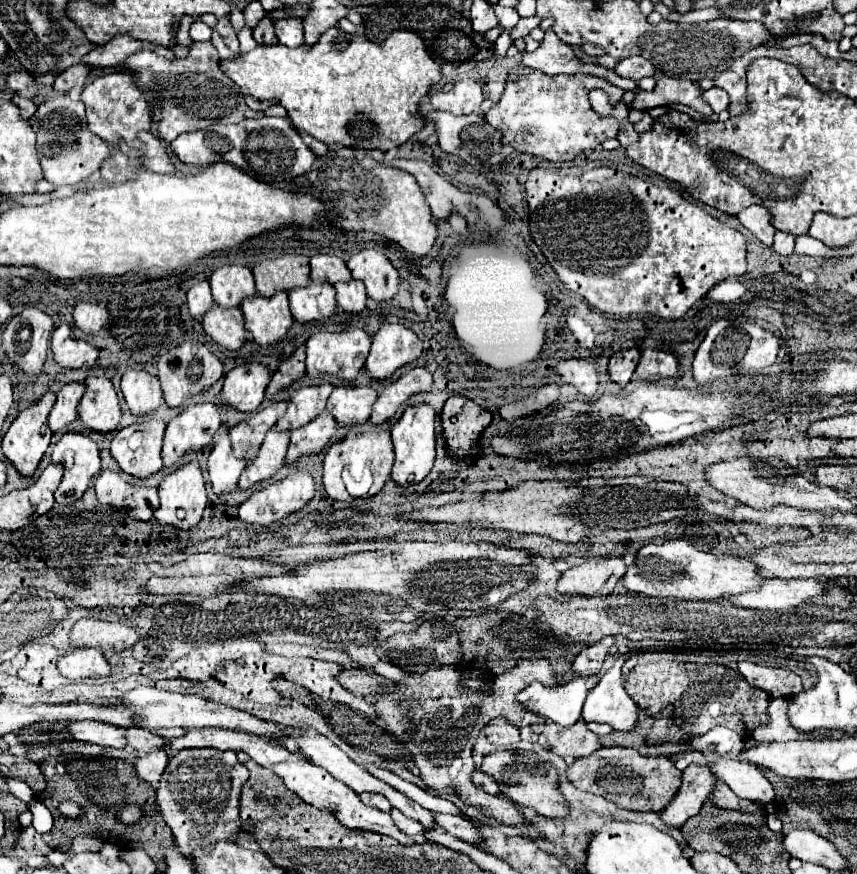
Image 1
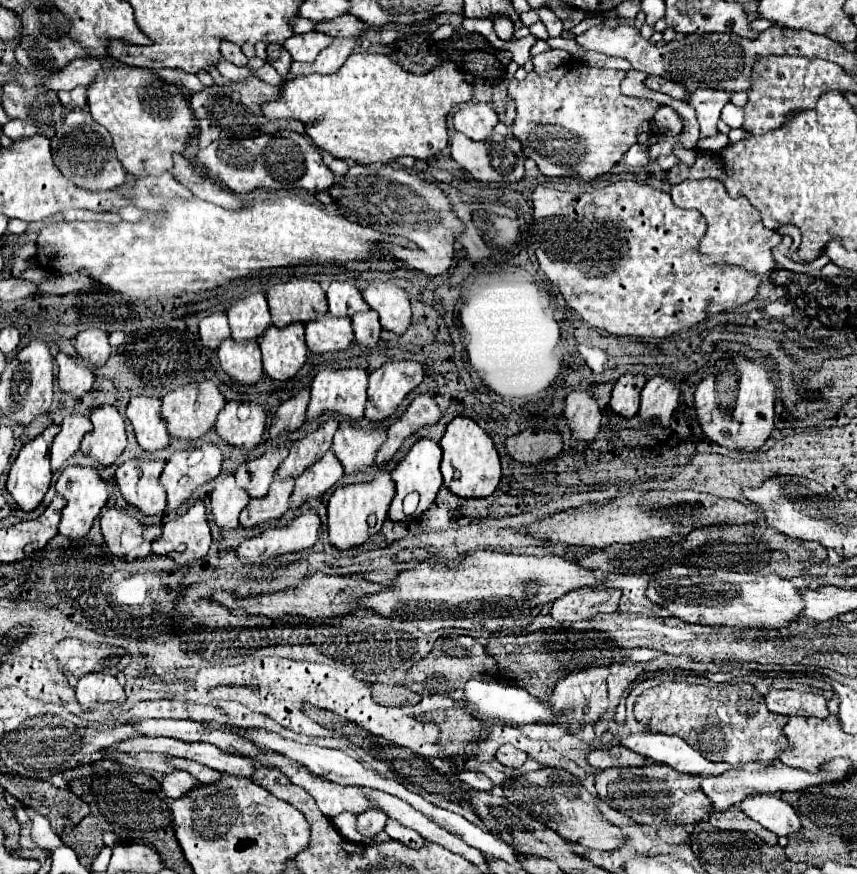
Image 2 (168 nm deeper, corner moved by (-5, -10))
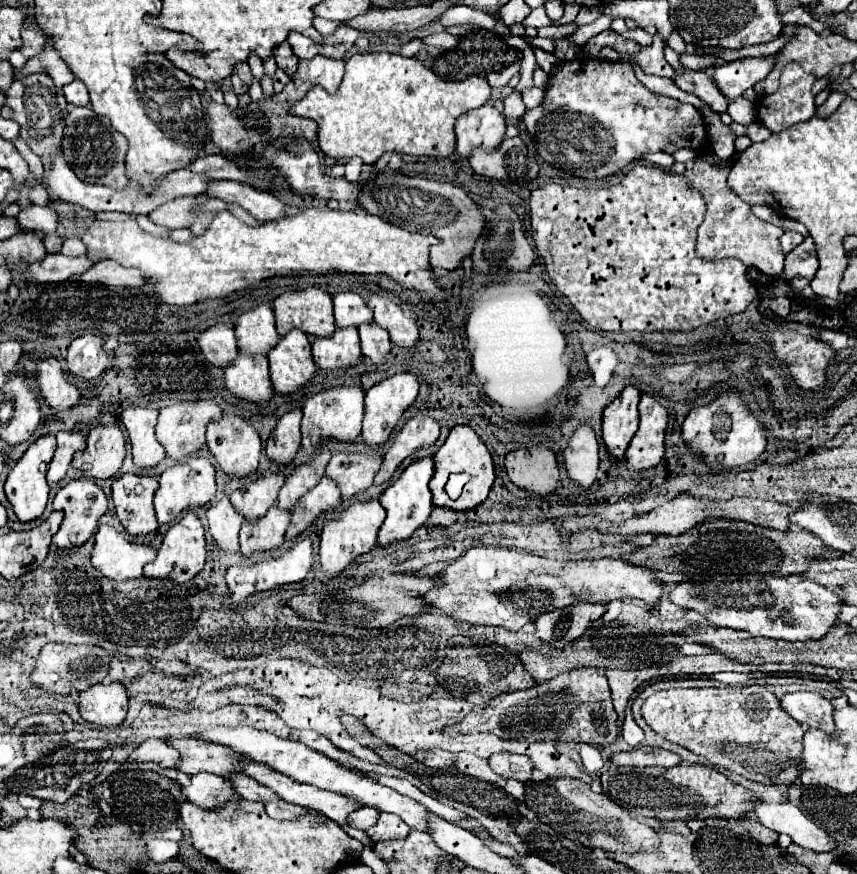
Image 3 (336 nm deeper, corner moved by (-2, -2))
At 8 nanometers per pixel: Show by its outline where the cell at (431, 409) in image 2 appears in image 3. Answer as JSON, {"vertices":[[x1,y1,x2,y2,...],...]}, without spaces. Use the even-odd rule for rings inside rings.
{"vertices":[[419,412,415,414,405,426,403,430,397,434,393,446,389,448,389,452,383,458,381,470,375,476,375,484,385,484,391,480,391,476,395,474,395,470,399,468,399,464,409,458,413,452,417,452,419,448,427,448,433,446,439,438,439,424,427,416,427,412]]}

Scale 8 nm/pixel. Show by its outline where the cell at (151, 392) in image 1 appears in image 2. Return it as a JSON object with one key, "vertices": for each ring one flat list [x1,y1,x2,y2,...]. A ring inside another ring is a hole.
{"vertices":[[134,396,126,408,126,416,144,450,158,450,170,442,166,420,160,414,160,398]]}

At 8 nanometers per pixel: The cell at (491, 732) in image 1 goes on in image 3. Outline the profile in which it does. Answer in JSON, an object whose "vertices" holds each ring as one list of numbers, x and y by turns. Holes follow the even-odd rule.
{"vertices":[[499,752,495,756,489,758,489,766,503,776,505,780,513,778,519,782,529,782,533,776,533,762,527,756,517,756,517,754,507,754,507,752]]}

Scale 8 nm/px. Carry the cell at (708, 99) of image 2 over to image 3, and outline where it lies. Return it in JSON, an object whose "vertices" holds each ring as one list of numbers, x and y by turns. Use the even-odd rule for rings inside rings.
{"vertices":[[761,56,761,58,741,58,735,62,727,62,717,66,711,76,717,82,719,90,727,98,739,98,745,90,753,88,761,82,773,68,775,56]]}

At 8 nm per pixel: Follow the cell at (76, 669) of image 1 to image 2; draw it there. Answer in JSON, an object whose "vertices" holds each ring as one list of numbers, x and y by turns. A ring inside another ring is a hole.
{"vertices":[[90,672,76,682,76,698,82,706,82,710,88,710,92,704,122,704,126,700,124,688,116,680,116,676,104,674,104,672]]}

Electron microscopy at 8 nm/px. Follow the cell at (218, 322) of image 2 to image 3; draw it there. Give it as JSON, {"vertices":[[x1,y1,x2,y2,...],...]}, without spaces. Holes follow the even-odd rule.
{"vertices":[[223,324,211,326,209,330,201,332,199,346,201,346,205,358,219,368,227,368,227,364,233,364,237,358,237,352,239,352,233,328,227,328]]}

